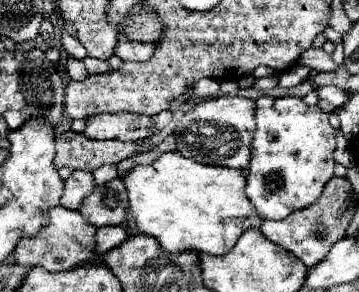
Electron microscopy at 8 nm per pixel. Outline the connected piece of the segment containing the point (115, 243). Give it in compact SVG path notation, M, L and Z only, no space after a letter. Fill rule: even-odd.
M105 226L105 228L99 228L97 230L97 254L105 254L113 248L119 248L125 240L129 238L127 230L121 228L121 226Z

